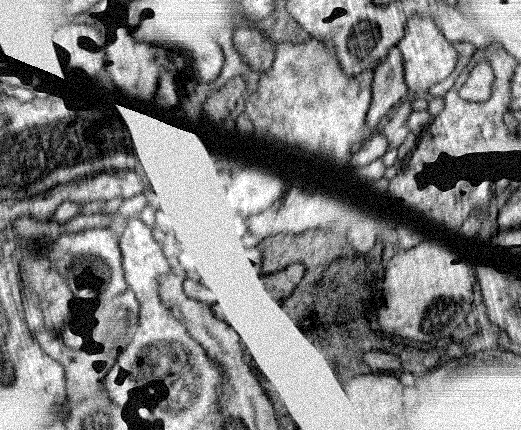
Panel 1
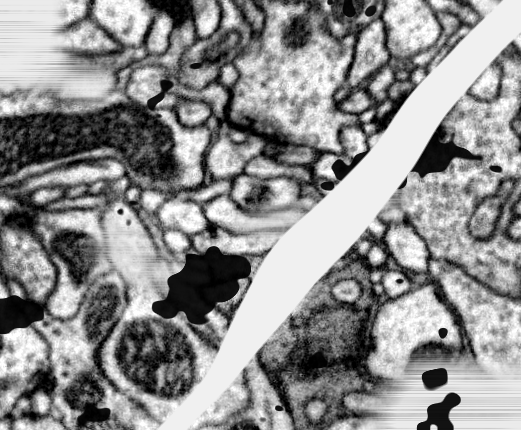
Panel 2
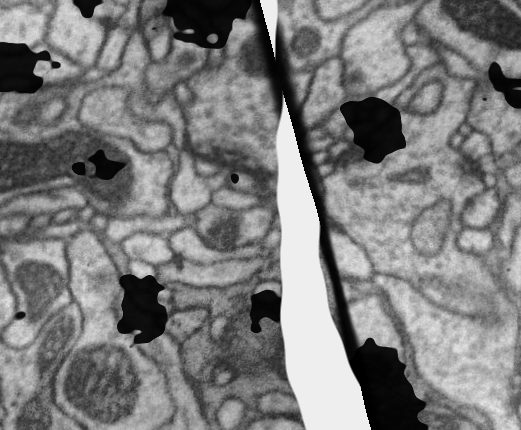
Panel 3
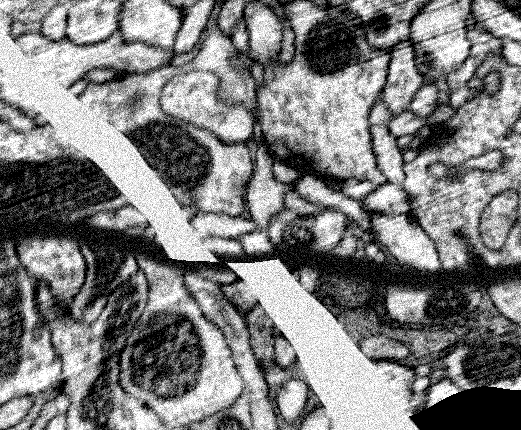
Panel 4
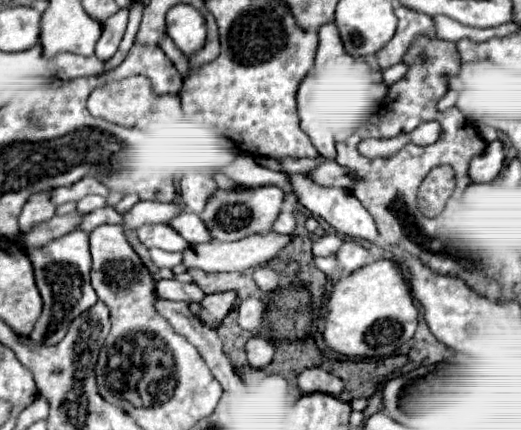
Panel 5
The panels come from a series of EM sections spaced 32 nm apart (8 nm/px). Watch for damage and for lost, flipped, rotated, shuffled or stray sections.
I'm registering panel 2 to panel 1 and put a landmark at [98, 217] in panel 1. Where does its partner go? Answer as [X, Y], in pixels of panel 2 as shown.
[77, 200]

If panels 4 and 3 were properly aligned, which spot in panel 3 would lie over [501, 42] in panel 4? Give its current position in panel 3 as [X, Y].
[445, 56]

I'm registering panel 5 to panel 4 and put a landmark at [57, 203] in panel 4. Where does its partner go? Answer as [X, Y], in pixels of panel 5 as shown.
[12, 182]

